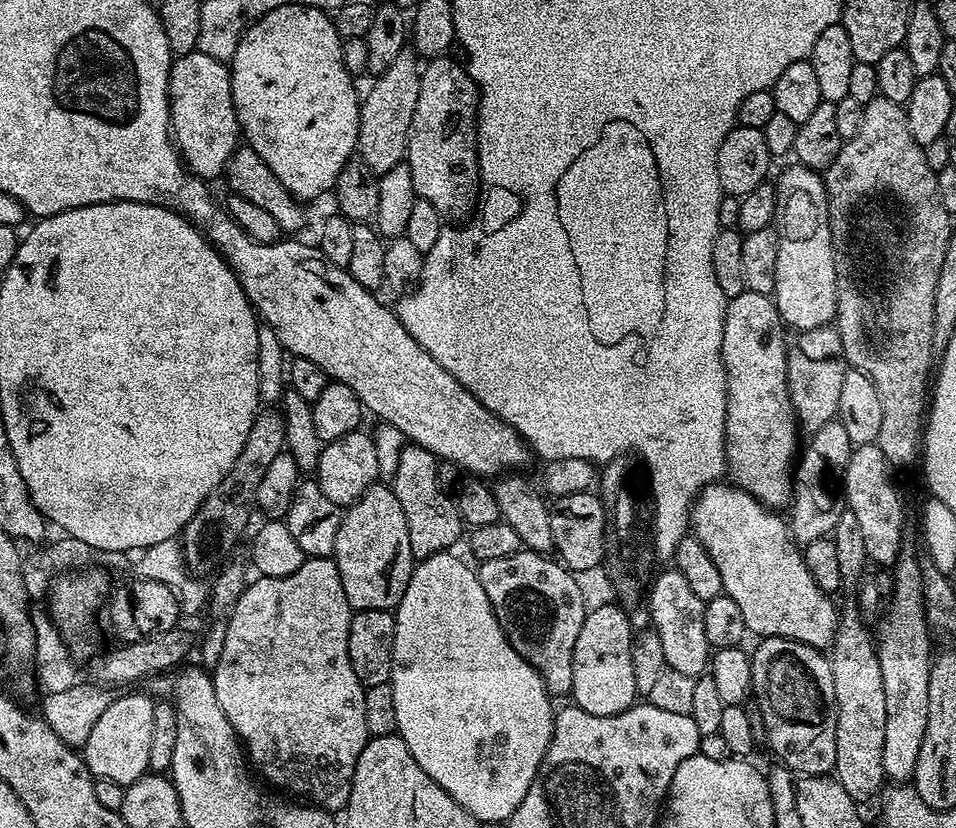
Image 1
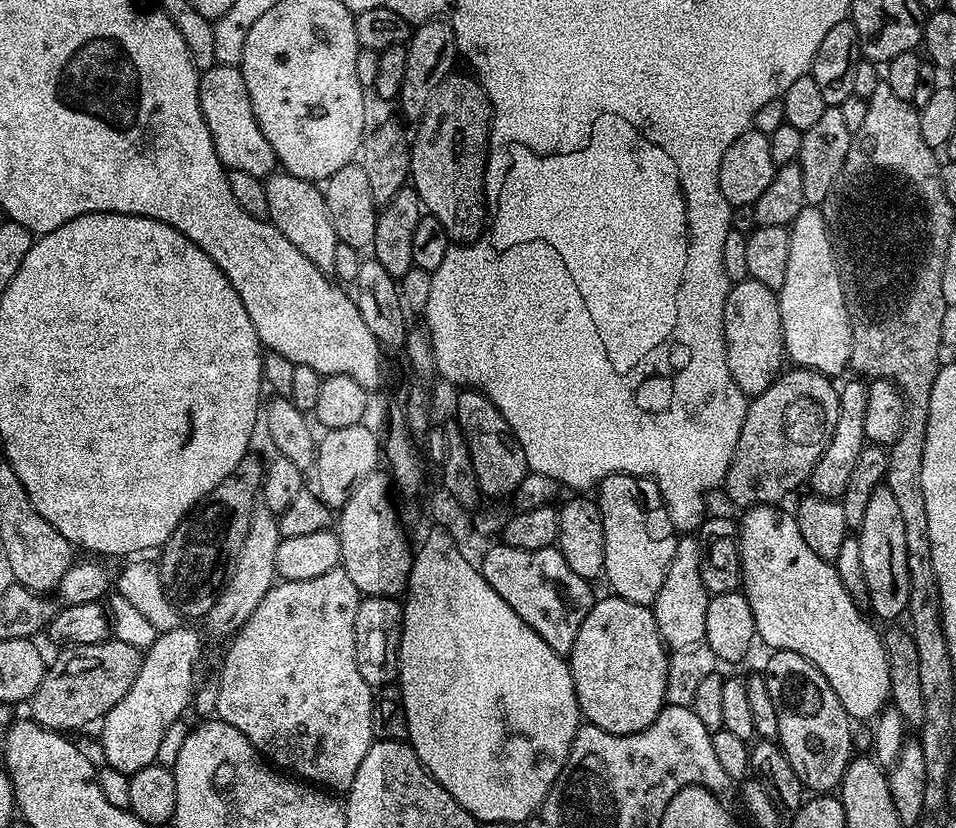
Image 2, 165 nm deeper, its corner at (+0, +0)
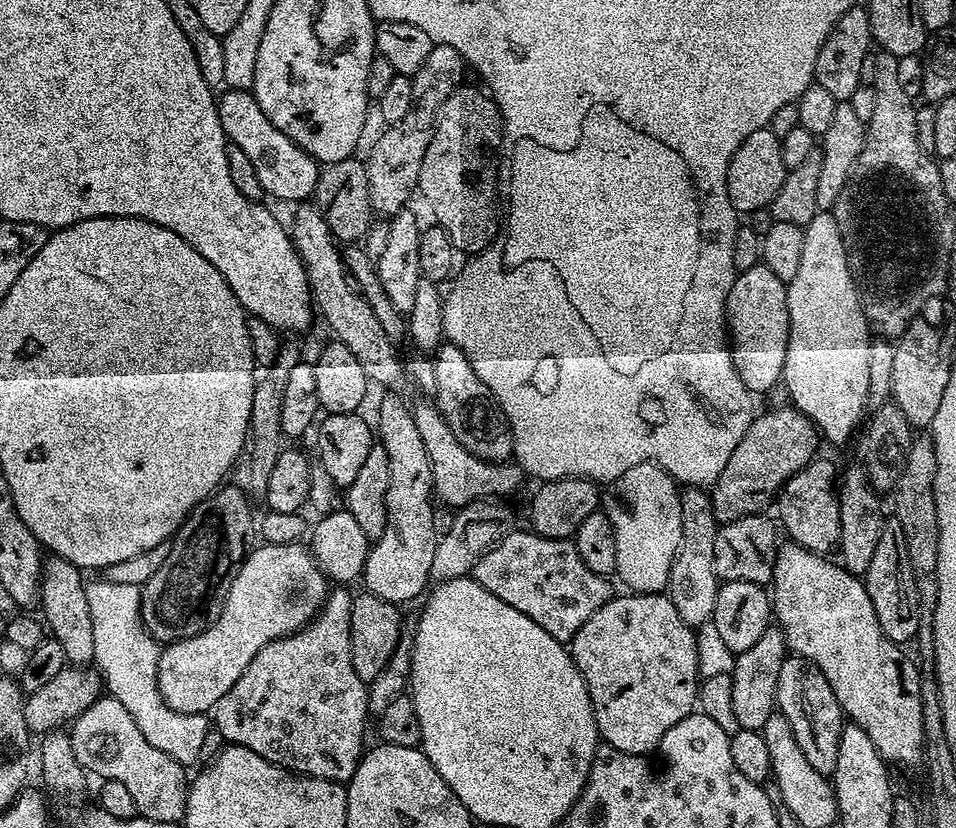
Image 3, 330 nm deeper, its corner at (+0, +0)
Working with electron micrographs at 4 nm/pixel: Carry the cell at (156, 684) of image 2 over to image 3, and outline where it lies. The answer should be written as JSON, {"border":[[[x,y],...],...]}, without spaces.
{"border":[[[261,543],[259,547],[253,547],[244,559],[244,565],[238,570],[226,594],[220,617],[212,621],[205,632],[185,640],[176,640],[161,651],[158,662],[158,690],[166,706],[182,714],[211,713],[218,698],[222,698],[222,694],[226,694],[226,690],[230,690],[230,686],[234,686],[234,682],[242,678],[242,670],[250,666],[254,654],[258,654],[262,646],[304,628],[324,605],[324,599],[330,591],[330,581],[303,543],[286,546]]]}

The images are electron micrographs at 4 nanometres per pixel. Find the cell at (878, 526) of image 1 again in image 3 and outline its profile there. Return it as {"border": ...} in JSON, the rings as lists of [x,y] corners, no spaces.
{"border":[[[895,518],[884,520],[884,529],[878,538],[878,550],[870,558],[870,566],[862,574],[870,602],[874,602],[874,614],[878,614],[878,626],[894,643],[901,646],[915,641],[919,624],[919,610],[914,606],[916,595],[915,576],[911,572],[910,557],[907,554],[905,535]]]}

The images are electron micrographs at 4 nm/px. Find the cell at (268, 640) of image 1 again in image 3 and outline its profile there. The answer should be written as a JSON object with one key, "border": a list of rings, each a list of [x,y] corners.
{"border":[[[344,586],[333,587],[308,625],[262,646],[262,650],[254,654],[250,666],[242,670],[242,678],[218,698],[210,713],[214,728],[221,732],[224,741],[254,750],[254,754],[266,758],[271,764],[302,776],[346,782],[354,774],[366,751],[364,731],[368,728],[370,709],[369,685],[358,678],[352,661],[350,610],[353,593],[348,591]]]}

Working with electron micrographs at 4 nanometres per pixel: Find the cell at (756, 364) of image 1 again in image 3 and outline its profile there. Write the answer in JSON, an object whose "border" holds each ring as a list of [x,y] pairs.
{"border":[[[761,262],[737,275],[728,295],[726,328],[730,333],[734,370],[738,370],[738,378],[742,378],[749,392],[763,394],[782,379],[788,349],[788,290],[785,281],[780,280],[778,274],[774,274],[774,270],[770,270]]]}

